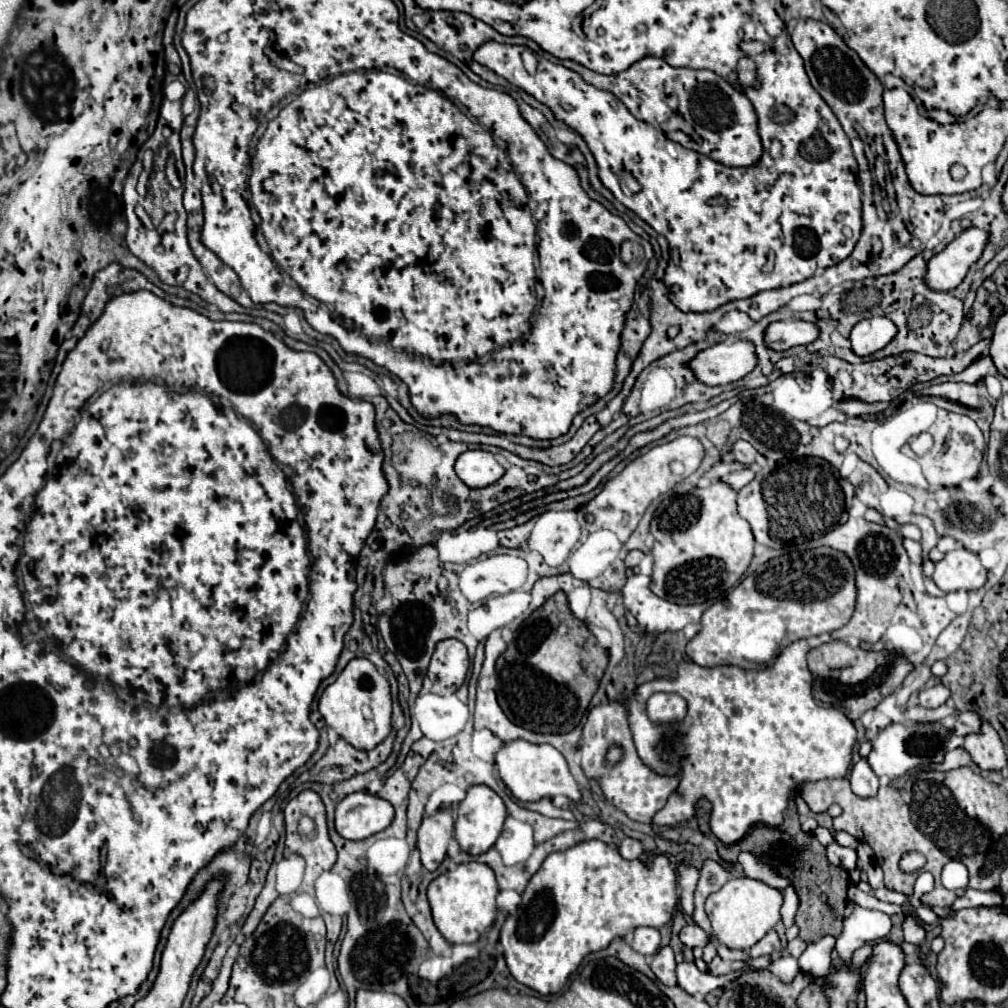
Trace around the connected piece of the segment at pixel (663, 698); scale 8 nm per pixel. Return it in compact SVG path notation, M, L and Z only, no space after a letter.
M653 693L647 699L647 715L653 725L679 723L687 713L687 703L673 693Z

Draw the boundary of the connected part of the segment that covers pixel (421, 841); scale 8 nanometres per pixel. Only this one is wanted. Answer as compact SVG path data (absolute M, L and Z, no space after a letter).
M443 807L423 819L417 833L417 847L421 851L421 863L427 871L435 871L445 859L449 839L453 837L453 827L455 819L451 807Z

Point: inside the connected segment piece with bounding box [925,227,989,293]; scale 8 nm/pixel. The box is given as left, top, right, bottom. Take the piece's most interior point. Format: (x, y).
(945, 271)

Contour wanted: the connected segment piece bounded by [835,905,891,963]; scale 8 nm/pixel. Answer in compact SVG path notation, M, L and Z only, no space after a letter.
M855 905L853 913L843 923L843 933L837 937L835 951L843 963L851 963L853 953L869 941L887 937L891 931L891 917L877 909L865 909Z

